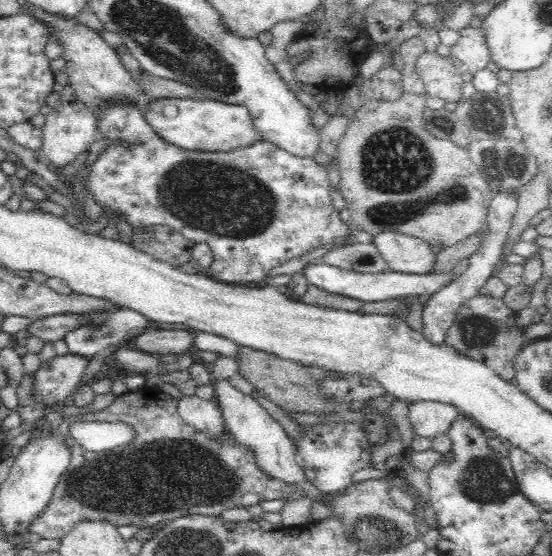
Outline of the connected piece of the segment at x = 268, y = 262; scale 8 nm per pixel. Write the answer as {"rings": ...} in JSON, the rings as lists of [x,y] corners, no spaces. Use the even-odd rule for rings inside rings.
{"rings":[[[114,103],[114,105],[108,105],[108,107],[104,105],[102,109],[96,111],[96,115],[98,136],[113,139],[116,141],[116,144],[105,149],[91,165],[90,173],[84,181],[83,189],[92,195],[92,199],[94,199],[98,206],[103,205],[103,207],[108,207],[115,212],[124,213],[124,216],[127,218],[126,222],[134,227],[154,227],[157,224],[166,225],[170,229],[181,233],[186,239],[193,241],[195,244],[200,242],[207,243],[212,248],[214,255],[216,255],[212,267],[208,269],[207,273],[217,280],[225,281],[229,284],[256,285],[256,283],[266,282],[270,271],[274,267],[280,267],[280,265],[284,265],[287,261],[298,259],[298,257],[302,257],[302,255],[306,255],[306,253],[310,253],[314,249],[318,249],[318,247],[332,245],[332,247],[338,248],[350,245],[350,237],[353,236],[353,231],[349,227],[344,227],[345,224],[340,220],[339,212],[336,211],[330,201],[330,191],[333,190],[333,187],[328,177],[328,168],[316,162],[314,158],[296,157],[295,154],[291,154],[288,150],[264,140],[256,141],[252,145],[248,145],[248,147],[234,149],[228,152],[182,149],[161,138],[146,121],[145,114],[141,109],[129,105],[129,103],[126,103],[126,105],[123,105],[123,103]],[[119,139],[129,139],[134,145],[129,148],[122,148],[118,144]]]}

